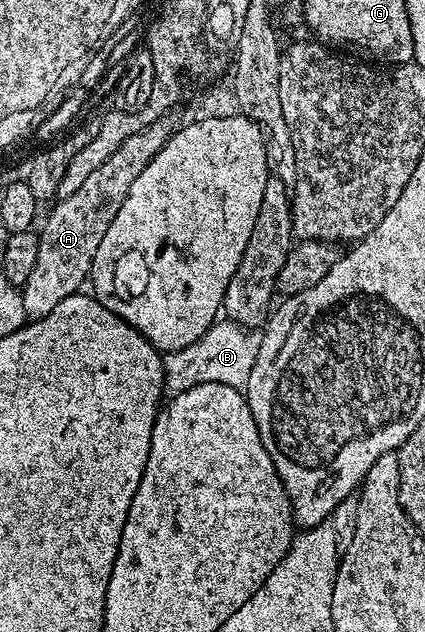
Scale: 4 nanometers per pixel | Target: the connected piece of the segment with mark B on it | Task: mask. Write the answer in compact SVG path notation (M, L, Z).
M228 319L218 320L207 332L199 335L199 339L191 343L191 347L183 347L162 356L164 392L176 395L191 391L191 387L199 387L203 383L223 383L227 387L244 391L247 379L251 379L251 367L255 367L260 346L260 332L237 325Z

